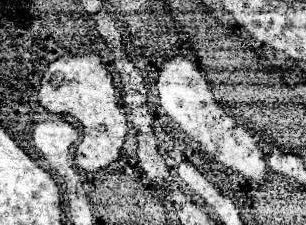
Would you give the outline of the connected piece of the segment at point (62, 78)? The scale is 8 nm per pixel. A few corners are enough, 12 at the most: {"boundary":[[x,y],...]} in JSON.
{"boundary":[[98,55],[50,63],[40,105],[82,125],[76,163],[100,171],[128,133]]}

